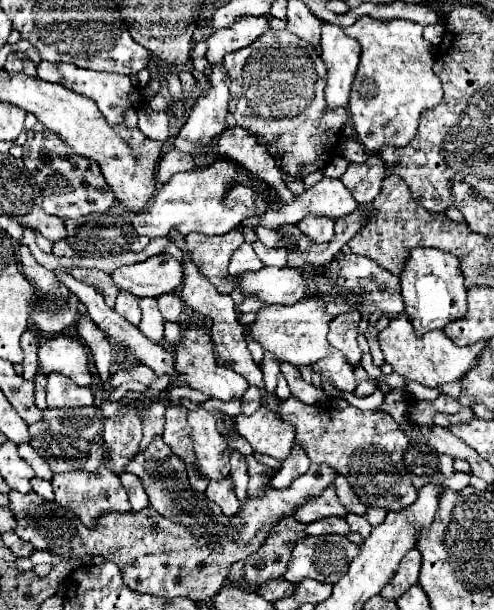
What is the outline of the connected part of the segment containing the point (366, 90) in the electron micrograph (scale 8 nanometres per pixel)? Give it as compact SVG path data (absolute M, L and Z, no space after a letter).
M361 16L353 26L343 30L347 36L355 38L363 50L359 70L351 88L351 104L349 104L353 128L359 134L357 138L365 144L369 152L377 152L383 146L405 146L417 132L419 114L427 108L435 108L443 98L441 80L431 70L435 62L435 56L431 54L433 46L423 38L423 26L407 20L381 22L373 20L371 16Z

